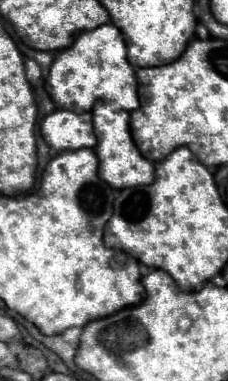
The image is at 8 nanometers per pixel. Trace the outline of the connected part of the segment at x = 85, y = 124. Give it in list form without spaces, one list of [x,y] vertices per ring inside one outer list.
[[[54,110],[42,120],[40,134],[54,150],[80,150],[96,146],[90,112],[76,114],[72,110]]]

